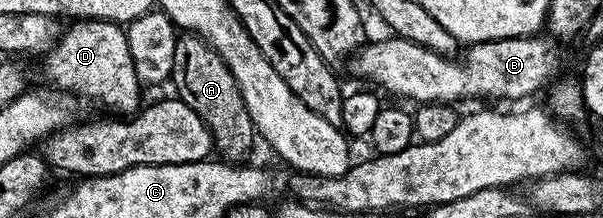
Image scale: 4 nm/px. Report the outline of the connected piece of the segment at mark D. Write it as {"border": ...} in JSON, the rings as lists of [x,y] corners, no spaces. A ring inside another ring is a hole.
{"border":[[[82,19],[71,24],[73,27],[65,26],[56,44],[43,56],[44,75],[49,79],[51,86],[57,91],[71,93],[81,100],[93,99],[104,107],[109,107],[109,112],[119,113],[128,117],[141,110],[140,90],[142,84],[134,61],[130,57],[130,45],[125,28],[118,23],[107,23],[105,19]]]}

